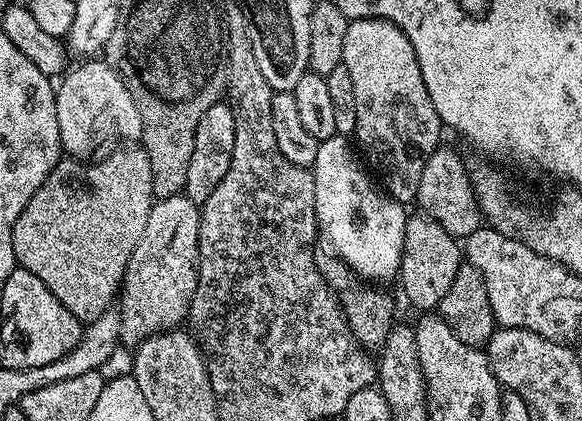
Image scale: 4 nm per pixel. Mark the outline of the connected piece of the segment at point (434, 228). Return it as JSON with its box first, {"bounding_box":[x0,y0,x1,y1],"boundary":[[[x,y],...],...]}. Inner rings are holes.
{"bounding_box":[399,215,463,311],"boundary":[[[409,215],[406,219],[406,230],[403,236],[403,249],[399,280],[405,297],[421,311],[433,311],[440,306],[443,295],[451,288],[451,283],[459,275],[459,267],[463,263],[463,249],[458,238],[447,235],[435,219],[428,215]]]}

